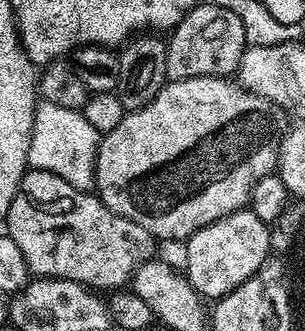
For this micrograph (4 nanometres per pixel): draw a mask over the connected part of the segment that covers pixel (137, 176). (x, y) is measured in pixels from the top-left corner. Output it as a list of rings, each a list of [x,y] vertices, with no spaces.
[[[196,76],[166,83],[165,89],[150,104],[134,112],[126,112],[123,122],[119,122],[119,126],[115,126],[115,130],[104,133],[100,137],[97,146],[96,195],[100,196],[101,201],[115,214],[119,214],[131,222],[139,222],[139,226],[143,226],[143,230],[147,230],[149,235],[158,241],[184,242],[190,236],[194,236],[200,228],[211,226],[211,222],[219,222],[219,218],[242,211],[248,205],[259,178],[274,175],[278,171],[283,136],[281,132],[277,133],[277,124],[273,120],[279,119],[280,116],[283,116],[281,105],[254,92],[248,92],[247,89],[241,87],[240,83],[223,76]]]

